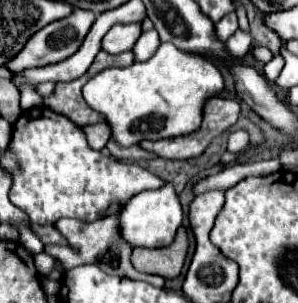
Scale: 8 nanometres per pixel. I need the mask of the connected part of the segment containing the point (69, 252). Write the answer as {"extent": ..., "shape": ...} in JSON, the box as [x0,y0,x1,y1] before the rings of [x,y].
{"extent":[44,215,144,281],"shape":[[[118,215],[112,217],[104,217],[98,219],[94,223],[84,223],[84,221],[74,221],[74,219],[60,219],[56,223],[58,231],[66,237],[66,245],[64,247],[46,247],[44,251],[48,255],[52,255],[62,266],[62,271],[70,271],[79,265],[96,263],[100,265],[106,273],[110,275],[118,275],[118,277],[126,277],[126,279],[134,279],[134,281],[142,281],[144,273],[138,273],[132,265],[130,265],[130,245],[126,245],[122,241],[122,237],[118,237]]]}

